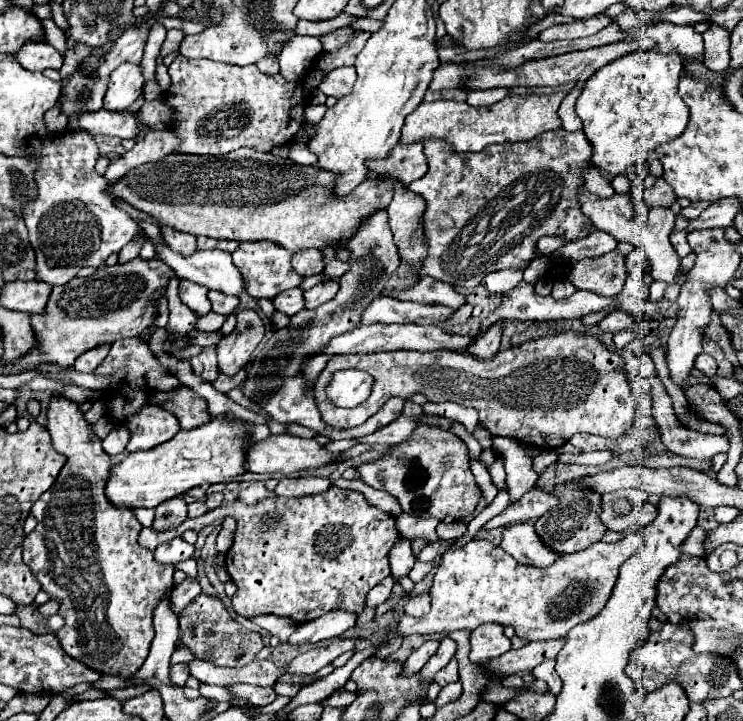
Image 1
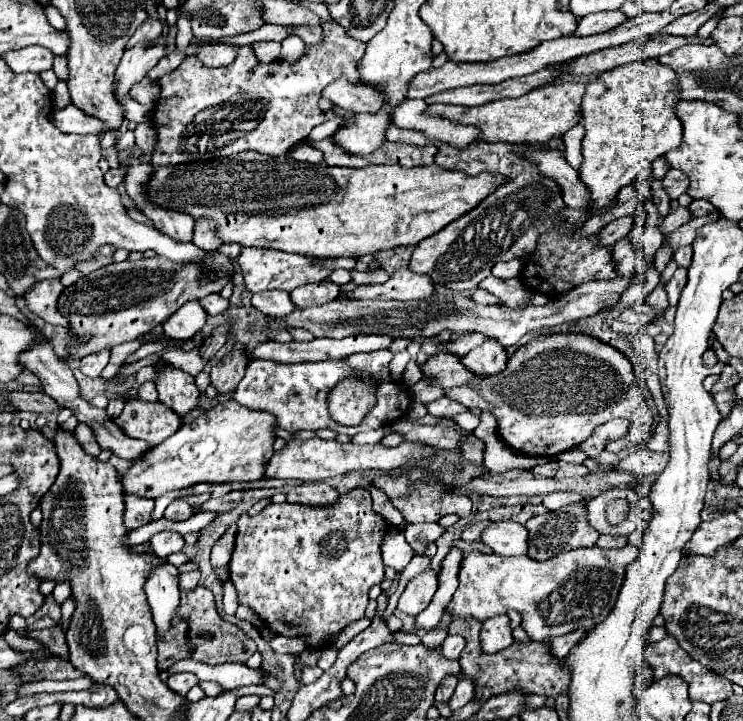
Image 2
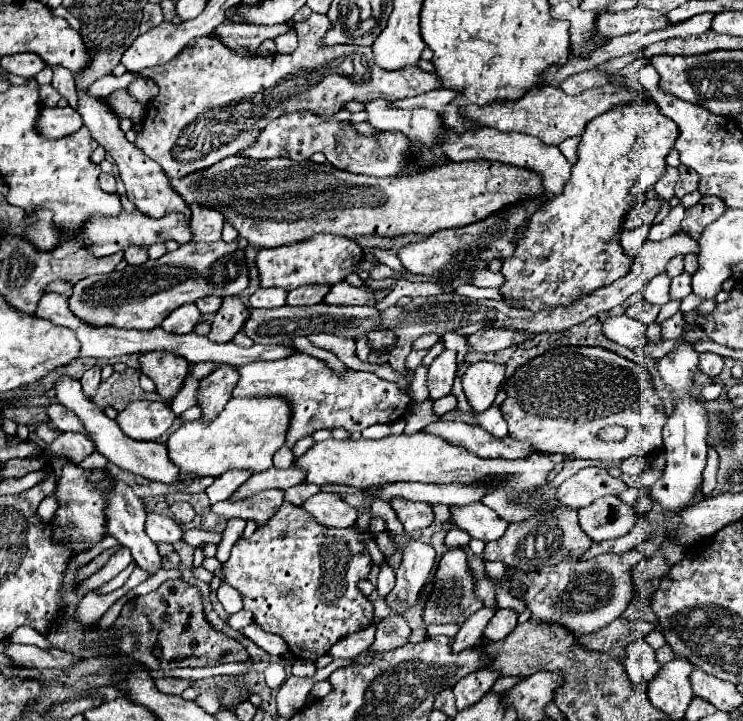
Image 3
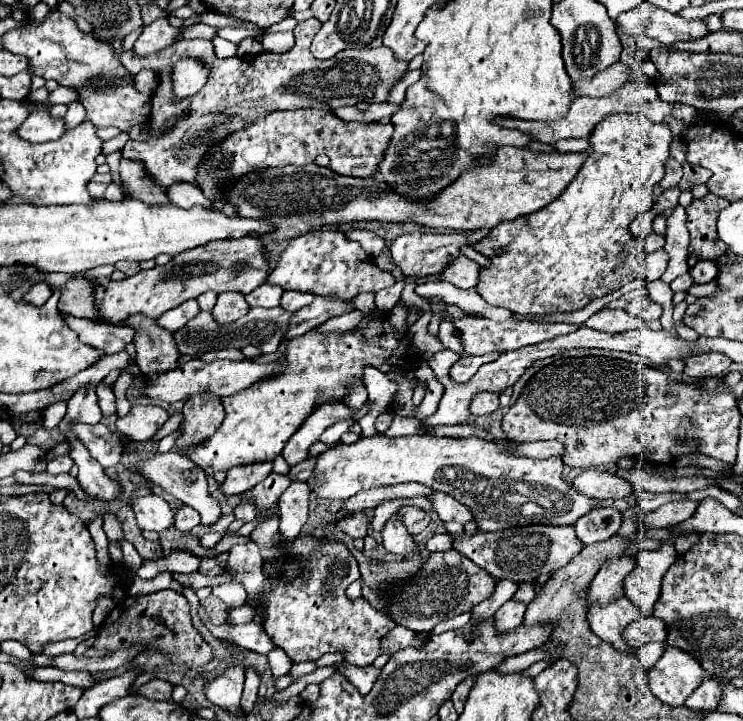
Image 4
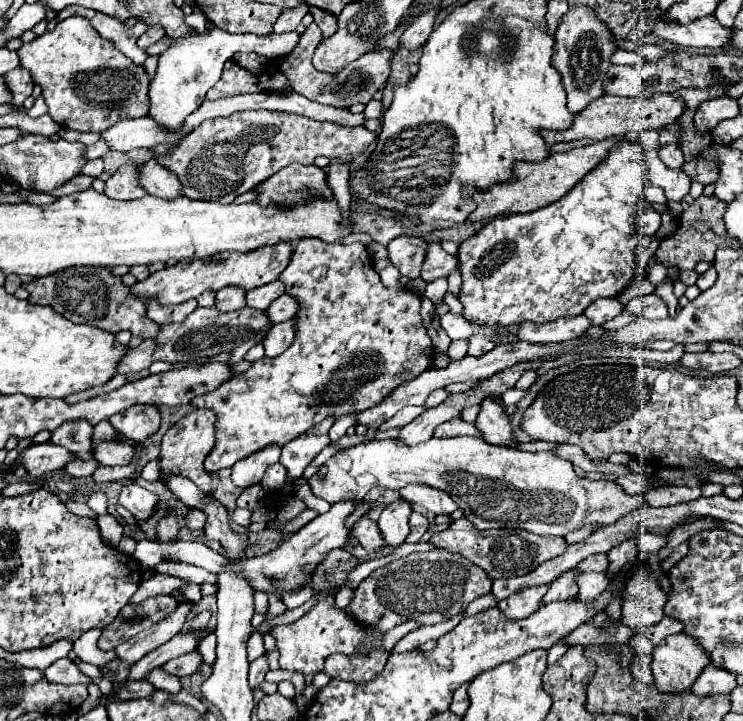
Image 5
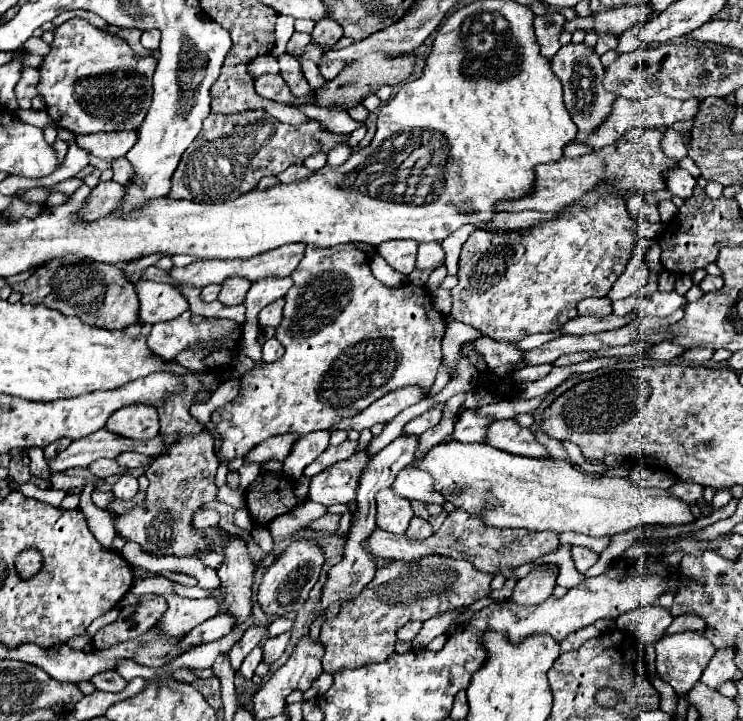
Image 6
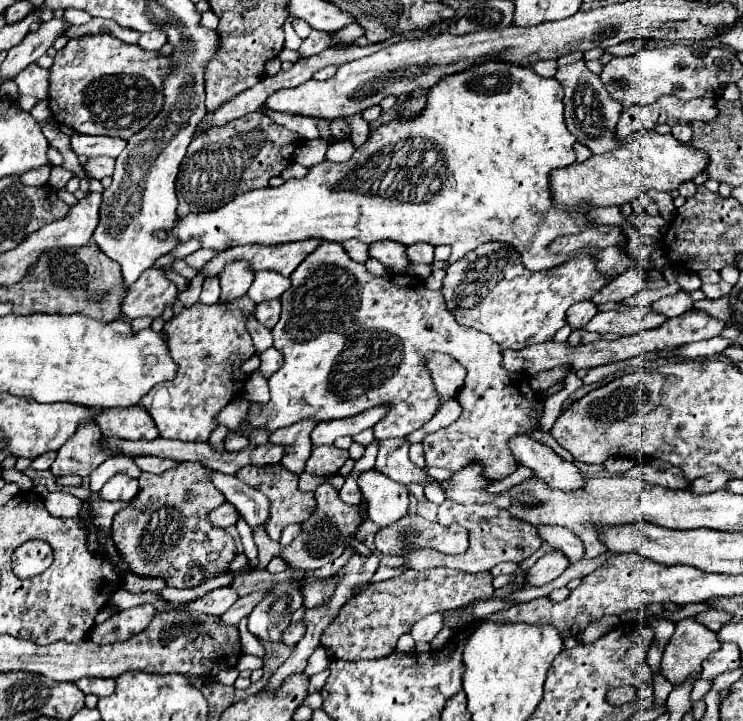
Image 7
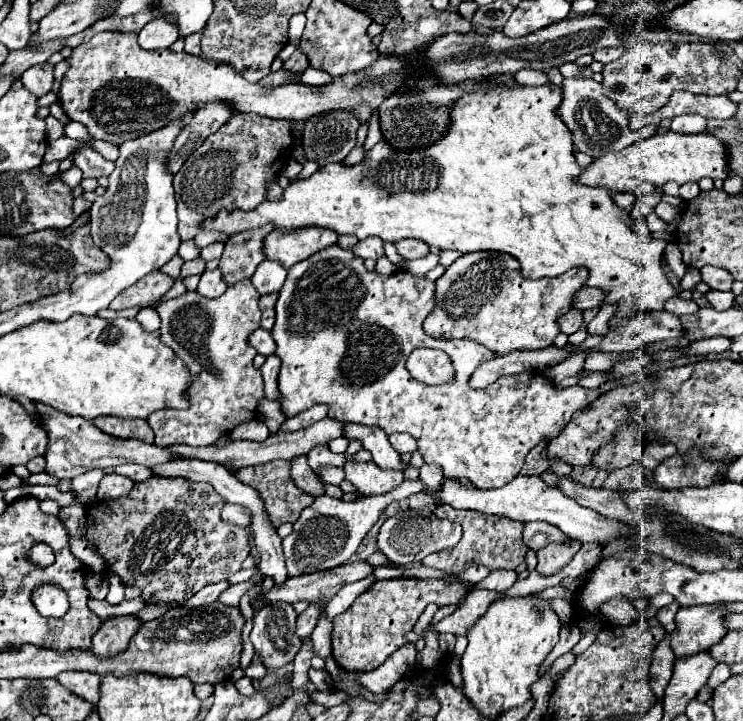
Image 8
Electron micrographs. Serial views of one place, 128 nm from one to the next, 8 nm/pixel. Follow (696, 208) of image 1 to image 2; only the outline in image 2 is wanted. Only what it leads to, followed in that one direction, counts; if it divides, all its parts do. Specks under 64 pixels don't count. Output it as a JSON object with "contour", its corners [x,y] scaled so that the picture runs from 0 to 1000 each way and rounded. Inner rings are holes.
{"contour":[[[910,286],[910,288],[904,288],[904,291],[899,294],[899,300],[891,305],[891,311],[888,311],[888,322],[891,322],[894,327],[899,327],[902,322],[907,322],[907,319],[915,316],[918,311],[923,311],[929,302],[931,302],[931,300],[929,300],[929,294],[926,294],[923,288]]]}

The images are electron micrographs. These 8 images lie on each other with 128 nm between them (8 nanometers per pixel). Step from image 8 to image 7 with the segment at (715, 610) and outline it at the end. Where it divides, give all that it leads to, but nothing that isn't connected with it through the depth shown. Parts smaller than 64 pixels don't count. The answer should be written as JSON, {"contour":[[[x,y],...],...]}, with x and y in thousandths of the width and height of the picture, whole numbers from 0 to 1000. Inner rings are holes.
{"contour":[[[934,854],[910,865],[904,888],[894,899],[891,938],[904,949],[918,949],[923,940],[942,932],[948,910],[969,902],[964,877],[937,863]]]}

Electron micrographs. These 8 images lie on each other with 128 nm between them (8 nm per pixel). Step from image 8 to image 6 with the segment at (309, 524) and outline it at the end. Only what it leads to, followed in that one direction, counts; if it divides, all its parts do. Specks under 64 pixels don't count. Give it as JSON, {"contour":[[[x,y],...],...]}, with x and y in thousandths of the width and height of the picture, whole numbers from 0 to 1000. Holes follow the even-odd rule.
{"contour":[[[485,627],[458,644],[447,644],[436,655],[425,657],[417,669],[415,691],[431,699],[466,699],[479,696],[479,677],[490,649],[495,641],[495,630]]]}

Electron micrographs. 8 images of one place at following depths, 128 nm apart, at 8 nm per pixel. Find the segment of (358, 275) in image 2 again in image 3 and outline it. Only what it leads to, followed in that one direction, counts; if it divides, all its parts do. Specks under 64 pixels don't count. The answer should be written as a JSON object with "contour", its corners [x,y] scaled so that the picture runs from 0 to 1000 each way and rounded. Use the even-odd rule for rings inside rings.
{"contour":[[[532,386],[533,399],[530,399],[530,408],[526,408],[524,419],[511,419],[506,423],[510,433],[515,433],[524,424],[532,423],[536,419],[536,413],[541,411],[590,411],[598,405],[598,399],[592,394],[557,394],[557,391],[549,391],[549,388],[541,388],[541,386]]]}

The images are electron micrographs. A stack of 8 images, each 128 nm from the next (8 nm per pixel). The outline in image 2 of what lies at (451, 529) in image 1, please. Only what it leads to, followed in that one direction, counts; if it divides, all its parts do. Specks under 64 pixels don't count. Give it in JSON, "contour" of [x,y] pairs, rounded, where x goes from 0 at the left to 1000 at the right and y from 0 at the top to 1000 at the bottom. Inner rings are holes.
{"contour":[[[557,727],[546,730],[546,749],[557,760],[557,766],[568,766],[579,752],[587,752],[600,735],[592,727]]]}

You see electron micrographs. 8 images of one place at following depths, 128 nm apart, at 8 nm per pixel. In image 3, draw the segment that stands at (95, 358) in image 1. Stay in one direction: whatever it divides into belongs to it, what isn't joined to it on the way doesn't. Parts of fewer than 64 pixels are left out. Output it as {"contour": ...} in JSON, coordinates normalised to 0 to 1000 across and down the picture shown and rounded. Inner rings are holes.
{"contour":[[[132,508],[121,510],[121,513],[108,524],[108,533],[110,533],[113,546],[124,555],[127,546],[129,546],[129,541],[132,541],[132,533],[135,533],[135,510],[132,510]]]}

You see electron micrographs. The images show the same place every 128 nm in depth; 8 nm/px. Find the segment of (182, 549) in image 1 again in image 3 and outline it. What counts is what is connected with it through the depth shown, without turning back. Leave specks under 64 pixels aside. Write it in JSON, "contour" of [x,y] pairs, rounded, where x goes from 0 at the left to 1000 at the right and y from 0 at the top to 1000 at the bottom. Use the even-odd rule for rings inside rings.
{"contour":[[[199,710],[199,716],[197,716],[197,741],[207,752],[234,755],[234,752],[245,749],[248,735],[231,718],[226,718],[221,713],[213,713],[213,710]]]}

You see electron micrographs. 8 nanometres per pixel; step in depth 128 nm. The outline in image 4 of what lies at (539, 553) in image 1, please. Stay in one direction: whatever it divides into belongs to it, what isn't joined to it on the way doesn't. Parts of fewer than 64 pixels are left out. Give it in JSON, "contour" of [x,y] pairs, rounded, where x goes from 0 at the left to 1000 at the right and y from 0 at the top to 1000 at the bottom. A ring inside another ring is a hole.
{"contour":[[[579,682],[573,691],[579,693],[581,707],[590,713],[590,718],[592,718],[595,724],[611,721],[611,724],[619,724],[619,727],[624,730],[627,724],[638,721],[633,705],[627,705],[627,702],[619,699],[619,696],[614,696],[608,688],[603,688],[603,685],[598,685],[598,682]]]}

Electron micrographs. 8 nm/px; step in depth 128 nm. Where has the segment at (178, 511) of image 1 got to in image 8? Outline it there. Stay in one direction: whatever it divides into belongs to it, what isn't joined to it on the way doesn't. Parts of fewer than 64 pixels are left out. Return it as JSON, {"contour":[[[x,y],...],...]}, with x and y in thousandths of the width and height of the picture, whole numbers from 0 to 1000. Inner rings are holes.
{"contour":[[[304,699],[299,705],[299,721],[301,724],[312,724],[312,727],[320,727],[320,730],[334,730],[336,718],[339,718],[339,710],[334,705],[328,705],[328,702]]]}

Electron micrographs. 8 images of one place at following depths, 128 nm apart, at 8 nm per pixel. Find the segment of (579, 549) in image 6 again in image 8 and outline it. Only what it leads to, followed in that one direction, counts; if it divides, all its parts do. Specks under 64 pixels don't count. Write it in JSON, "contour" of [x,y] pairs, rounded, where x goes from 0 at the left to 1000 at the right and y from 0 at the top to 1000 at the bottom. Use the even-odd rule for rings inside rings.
{"contour":[[[716,724],[716,727],[705,727],[705,738],[703,738],[703,749],[713,763],[727,763],[740,752],[759,752],[764,743],[759,743],[759,738],[754,738],[754,732],[743,732],[743,727],[727,727],[727,724]]]}

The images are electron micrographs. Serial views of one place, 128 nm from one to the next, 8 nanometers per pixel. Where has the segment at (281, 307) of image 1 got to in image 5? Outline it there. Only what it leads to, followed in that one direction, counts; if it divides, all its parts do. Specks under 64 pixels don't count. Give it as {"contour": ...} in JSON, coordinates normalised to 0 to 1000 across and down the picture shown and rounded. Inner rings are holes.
{"contour":[[[377,388],[366,391],[366,394],[355,394],[350,399],[339,399],[331,405],[331,422],[342,430],[355,430],[355,427],[361,427],[361,422],[366,422],[366,416],[380,411],[382,402],[385,402],[385,397]]]}

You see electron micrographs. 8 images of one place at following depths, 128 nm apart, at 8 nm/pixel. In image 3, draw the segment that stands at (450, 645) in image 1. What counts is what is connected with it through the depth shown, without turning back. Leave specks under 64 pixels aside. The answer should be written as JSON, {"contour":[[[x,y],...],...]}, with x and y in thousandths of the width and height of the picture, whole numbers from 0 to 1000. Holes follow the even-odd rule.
{"contour":[[[646,843],[641,846],[619,871],[619,877],[614,879],[611,885],[611,893],[608,893],[608,904],[622,904],[633,896],[641,896],[649,885],[651,885],[651,871],[654,865],[659,863],[659,857],[665,854],[665,843]]]}

